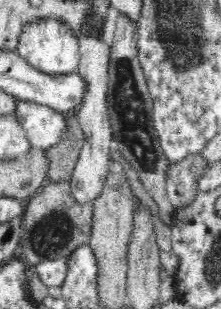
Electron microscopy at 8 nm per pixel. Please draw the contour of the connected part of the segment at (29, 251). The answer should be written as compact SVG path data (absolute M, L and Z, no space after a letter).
M66 180L47 183L33 193L24 203L22 216L21 248L18 257L33 265L71 254L75 249L90 245L93 231L94 209L79 206L74 200Z

